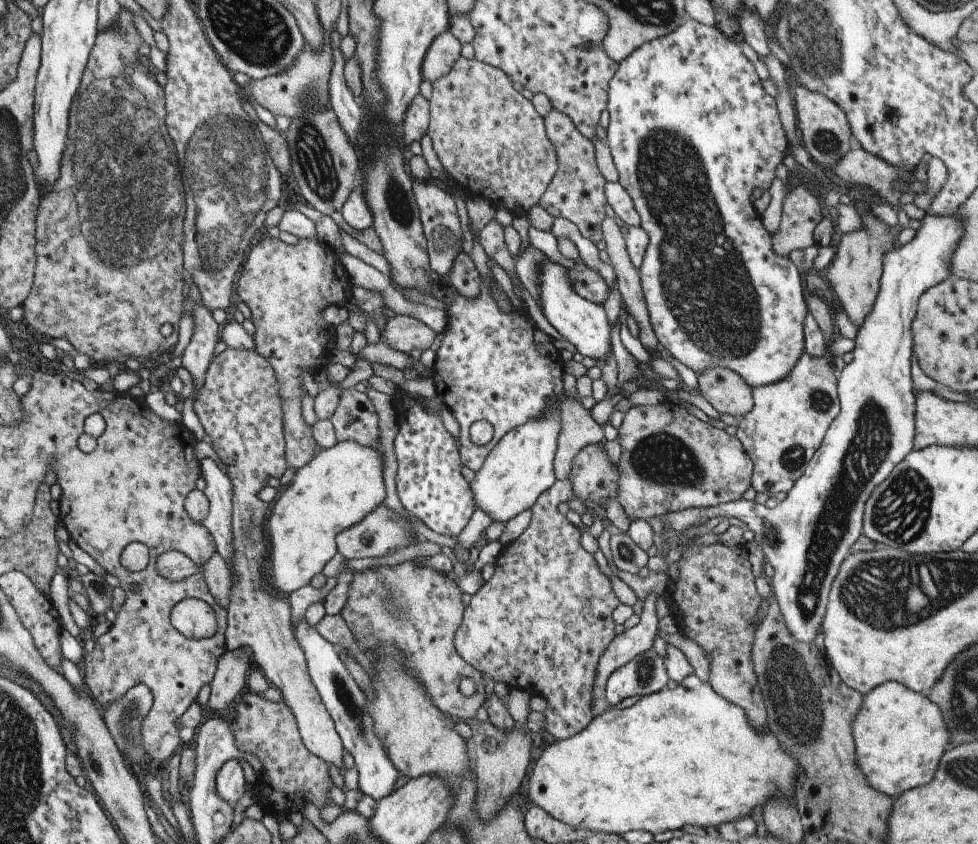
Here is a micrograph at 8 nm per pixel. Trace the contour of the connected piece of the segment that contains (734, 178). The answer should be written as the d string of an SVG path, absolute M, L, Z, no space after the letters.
M692 19L684 21L674 32L645 42L634 49L628 58L618 64L616 74L608 87L607 110L609 126L607 145L610 147L614 166L618 171L619 184L630 194L634 208L640 215L641 226L649 236L648 248L639 268L639 277L650 324L660 344L684 366L698 374L708 368L727 368L744 379L748 386L768 386L780 382L790 374L800 354L805 350L804 318L809 313L804 298L804 286L797 266L789 258L778 256L772 246L772 235L766 230L761 215L756 211L750 196L756 188L768 190L776 168L783 163L789 148L788 137L778 114L776 99L763 87L763 81L756 74L754 65L746 57L734 39L729 38L715 26L706 26Z

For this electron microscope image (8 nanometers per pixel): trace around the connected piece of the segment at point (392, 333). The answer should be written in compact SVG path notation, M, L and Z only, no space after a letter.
M398 315L389 318L384 326L380 340L402 353L410 355L413 350L428 350L436 338L437 332L422 321Z

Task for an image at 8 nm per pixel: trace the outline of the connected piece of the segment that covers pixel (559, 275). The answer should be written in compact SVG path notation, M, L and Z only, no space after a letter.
M546 255L544 258L546 262L540 268L540 302L544 316L559 334L576 346L582 356L588 356L596 362L606 362L613 353L612 326L608 322L606 310L603 305L590 302L574 292L574 286L570 286L568 268L552 261Z

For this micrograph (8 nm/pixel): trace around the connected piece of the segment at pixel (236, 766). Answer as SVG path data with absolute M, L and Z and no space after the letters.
M230 759L216 774L216 792L230 806L236 806L247 790L245 782L247 769L246 762Z

